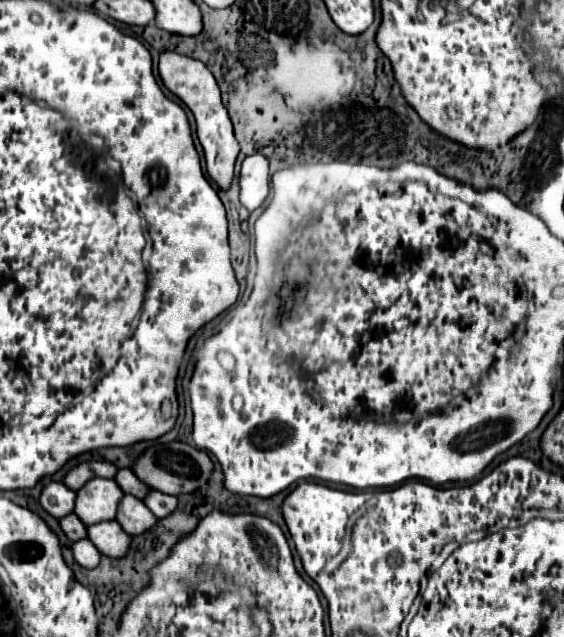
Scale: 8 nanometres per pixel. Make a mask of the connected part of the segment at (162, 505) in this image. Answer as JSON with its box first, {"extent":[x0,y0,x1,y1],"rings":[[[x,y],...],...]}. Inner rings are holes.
{"extent":[142,489,176,517],"rings":[[[148,489],[146,497],[142,501],[156,517],[164,517],[164,513],[172,513],[172,509],[176,509],[176,497],[164,495],[156,489]]]}

